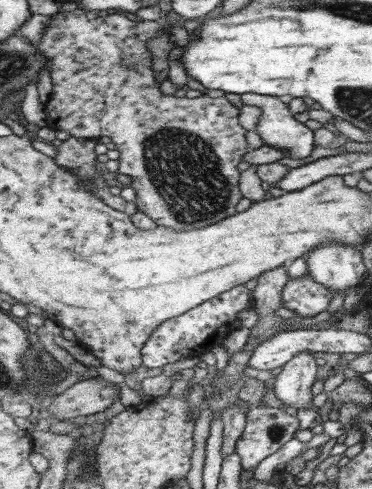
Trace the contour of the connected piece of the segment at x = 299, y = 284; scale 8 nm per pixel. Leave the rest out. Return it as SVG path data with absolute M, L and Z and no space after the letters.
M312 274L292 279L284 289L284 308L289 308L303 316L312 318L324 312L332 300L332 291L324 283L312 278Z

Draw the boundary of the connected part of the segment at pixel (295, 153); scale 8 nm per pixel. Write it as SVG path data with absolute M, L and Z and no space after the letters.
M244 92L240 97L245 106L262 108L263 116L257 130L265 145L284 149L296 160L312 156L316 146L312 128L300 122L282 98L254 92Z

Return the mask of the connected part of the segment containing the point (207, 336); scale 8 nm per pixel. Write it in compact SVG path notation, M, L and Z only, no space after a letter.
M246 284L221 294L211 301L204 302L200 306L188 311L182 316L166 321L146 342L142 350L144 365L150 368L162 368L172 362L180 362L184 358L201 356L211 350L222 346L222 339L228 338L234 330L238 330L242 322L242 310L248 310L250 306L255 308L255 290L250 290Z

